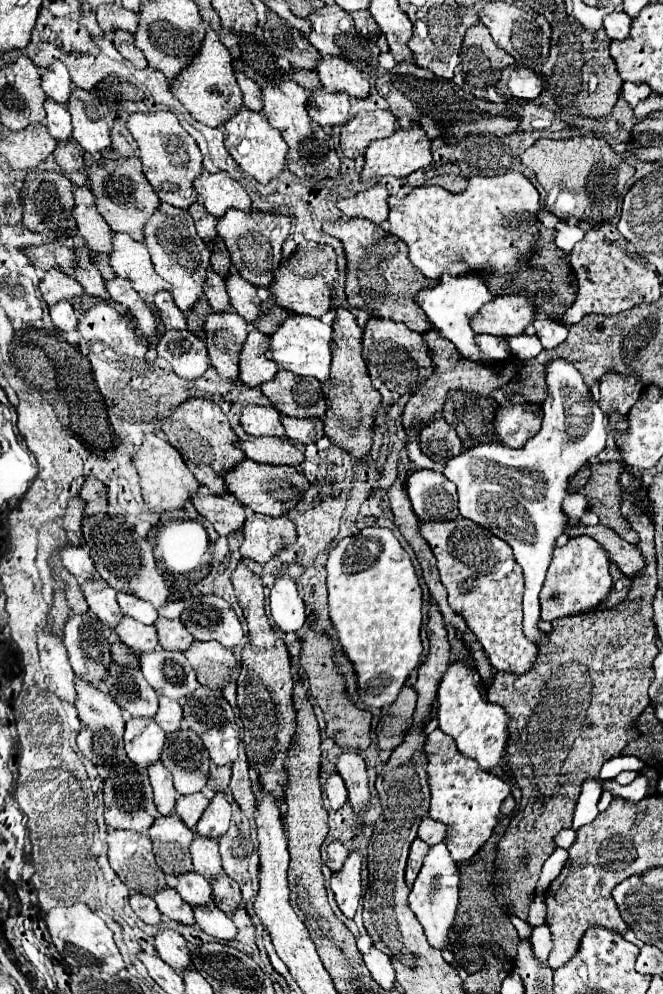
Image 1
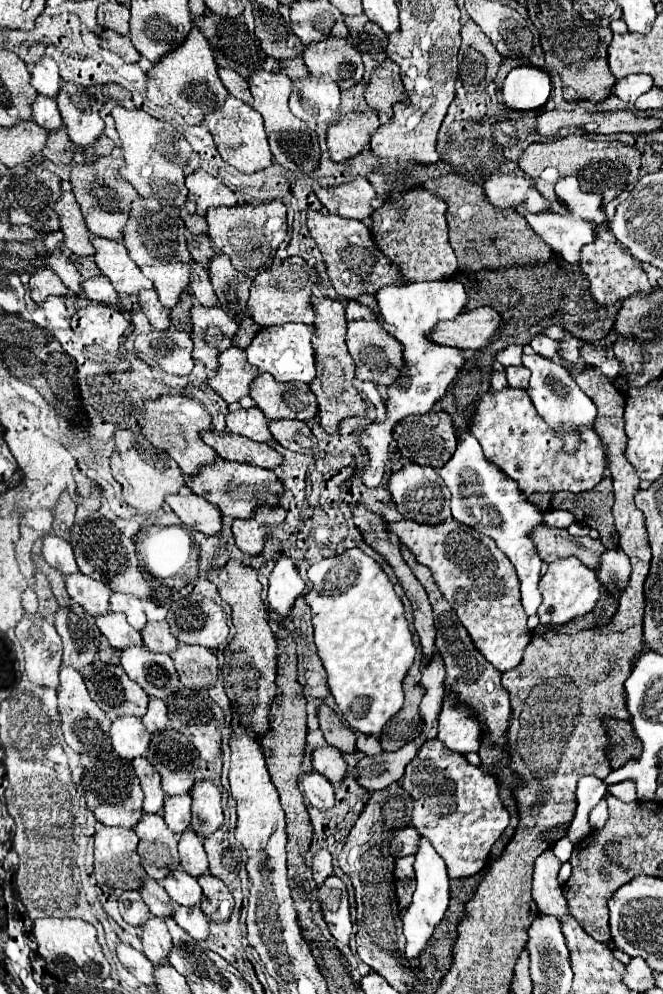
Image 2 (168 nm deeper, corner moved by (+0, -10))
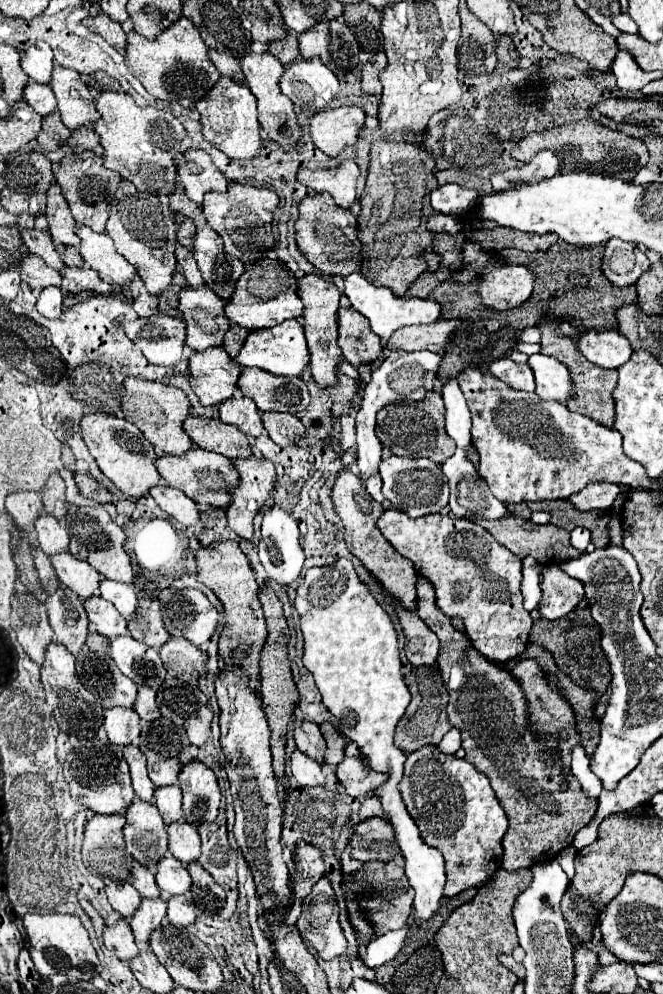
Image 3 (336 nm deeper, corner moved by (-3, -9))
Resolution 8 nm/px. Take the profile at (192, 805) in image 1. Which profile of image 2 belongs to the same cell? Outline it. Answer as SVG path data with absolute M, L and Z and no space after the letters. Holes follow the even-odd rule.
M183 794L183 796L165 796L163 818L165 818L169 830L173 830L175 834L181 834L189 826L191 796L189 794Z

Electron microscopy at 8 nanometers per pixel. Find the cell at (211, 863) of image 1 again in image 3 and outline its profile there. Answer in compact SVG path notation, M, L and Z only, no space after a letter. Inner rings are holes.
M184 819L168 825L168 835L170 843L168 849L170 853L182 861L184 865L198 861L200 857L200 835L194 825L188 825Z

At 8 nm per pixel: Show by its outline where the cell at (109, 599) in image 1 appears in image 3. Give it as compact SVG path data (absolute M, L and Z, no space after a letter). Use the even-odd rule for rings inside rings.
M60 553L50 559L52 559L52 565L58 573L60 583L66 585L68 589L72 589L82 601L98 595L100 573L92 565L76 559L70 553Z

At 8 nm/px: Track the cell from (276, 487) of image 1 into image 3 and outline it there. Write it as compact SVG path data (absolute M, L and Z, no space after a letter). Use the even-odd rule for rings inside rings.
M194 447L180 457L162 455L158 459L158 469L170 487L180 489L204 509L210 509L210 507L226 509L232 503L232 491L236 489L236 485L240 485L240 473L232 465L232 459L224 455L216 455L212 451L204 451L200 447Z

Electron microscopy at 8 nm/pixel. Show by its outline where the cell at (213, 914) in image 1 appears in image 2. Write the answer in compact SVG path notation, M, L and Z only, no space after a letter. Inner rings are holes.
M175 906L173 920L195 940L205 940L209 936L209 918L201 914L199 906Z

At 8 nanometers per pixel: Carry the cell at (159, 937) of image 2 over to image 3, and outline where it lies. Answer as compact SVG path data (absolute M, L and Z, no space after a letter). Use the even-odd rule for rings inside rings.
M142 899L140 909L134 913L130 927L134 937L142 945L150 945L150 935L162 929L162 921L166 919L166 901L162 899Z

